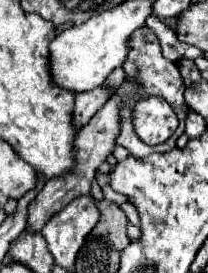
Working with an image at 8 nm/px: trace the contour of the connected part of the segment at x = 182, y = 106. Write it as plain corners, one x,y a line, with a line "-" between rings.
142,26
134,32
134,38
130,38
130,54
126,58
126,62
122,64
124,72
126,72
126,78
128,80
134,80
138,84
138,98
144,98
144,96
160,96
164,98
176,112
178,116
178,130
164,142
160,144
160,152
168,152
172,148
176,148
176,138
180,134
184,134
184,120
186,120
186,112
188,112
188,106
184,102
184,80
178,72
178,66
174,62
168,62
164,56
162,56
162,50
160,50
160,42
158,38
154,36
154,32
148,28
148,26

